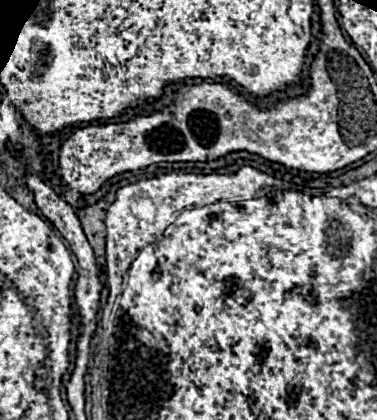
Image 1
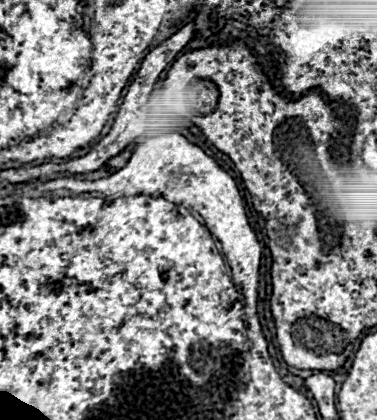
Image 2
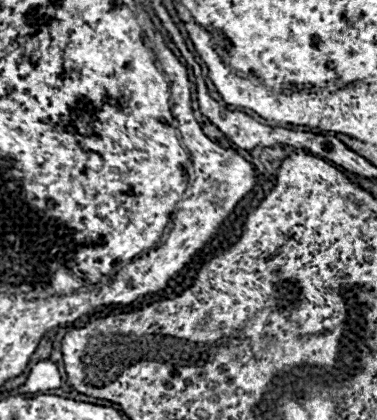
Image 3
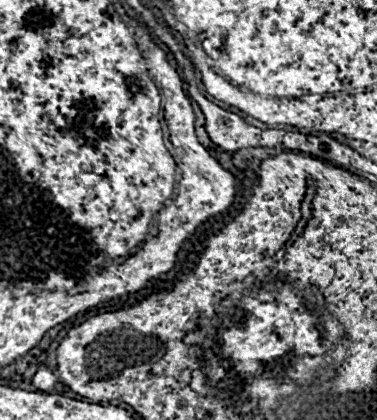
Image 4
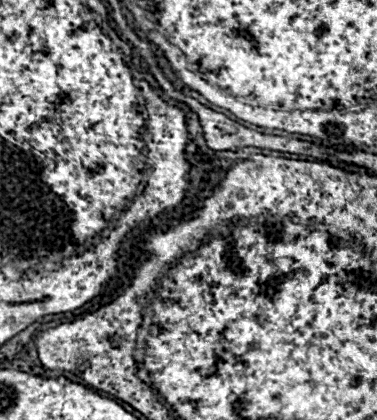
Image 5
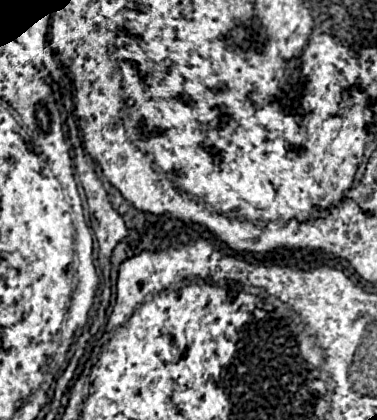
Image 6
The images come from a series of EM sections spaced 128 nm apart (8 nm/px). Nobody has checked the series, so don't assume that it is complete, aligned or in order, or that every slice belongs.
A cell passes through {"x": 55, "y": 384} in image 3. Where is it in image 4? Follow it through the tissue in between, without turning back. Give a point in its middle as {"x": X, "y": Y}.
{"x": 45, "y": 379}

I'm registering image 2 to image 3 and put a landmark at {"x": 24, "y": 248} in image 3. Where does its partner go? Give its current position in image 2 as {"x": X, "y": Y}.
{"x": 189, "y": 379}

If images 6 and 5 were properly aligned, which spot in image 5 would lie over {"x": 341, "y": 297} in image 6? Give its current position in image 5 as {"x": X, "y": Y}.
{"x": 35, "y": 294}

